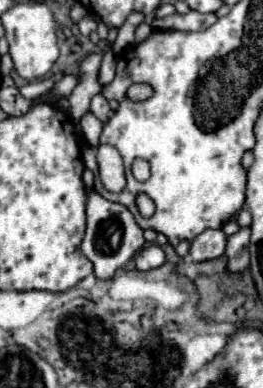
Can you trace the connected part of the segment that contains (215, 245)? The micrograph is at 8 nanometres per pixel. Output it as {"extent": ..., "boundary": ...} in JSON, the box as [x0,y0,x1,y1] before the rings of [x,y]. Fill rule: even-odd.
{"extent":[189,229,227,261],"boundary":[[[207,229],[191,241],[189,257],[193,261],[211,261],[225,253],[225,245],[227,245],[227,235],[221,229],[217,229],[217,231]]]}

